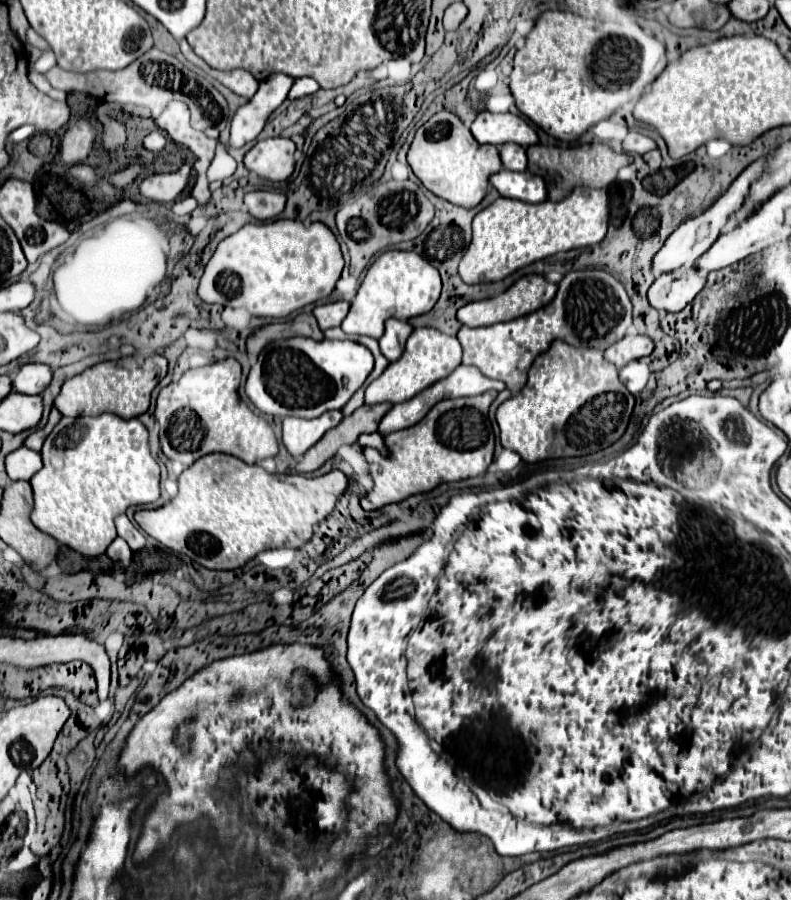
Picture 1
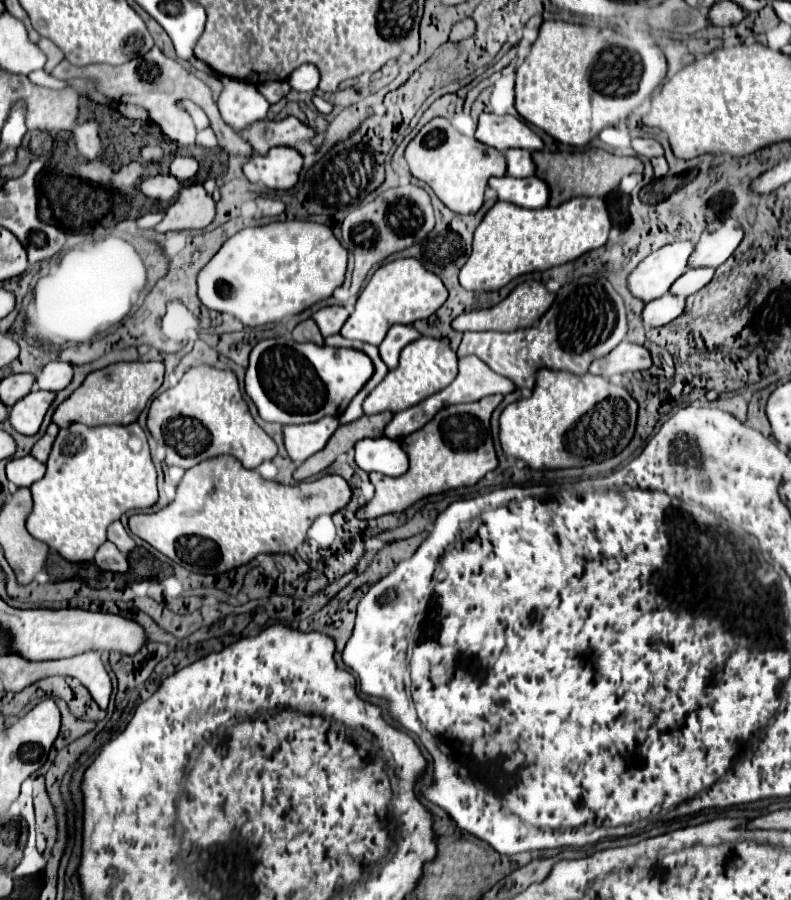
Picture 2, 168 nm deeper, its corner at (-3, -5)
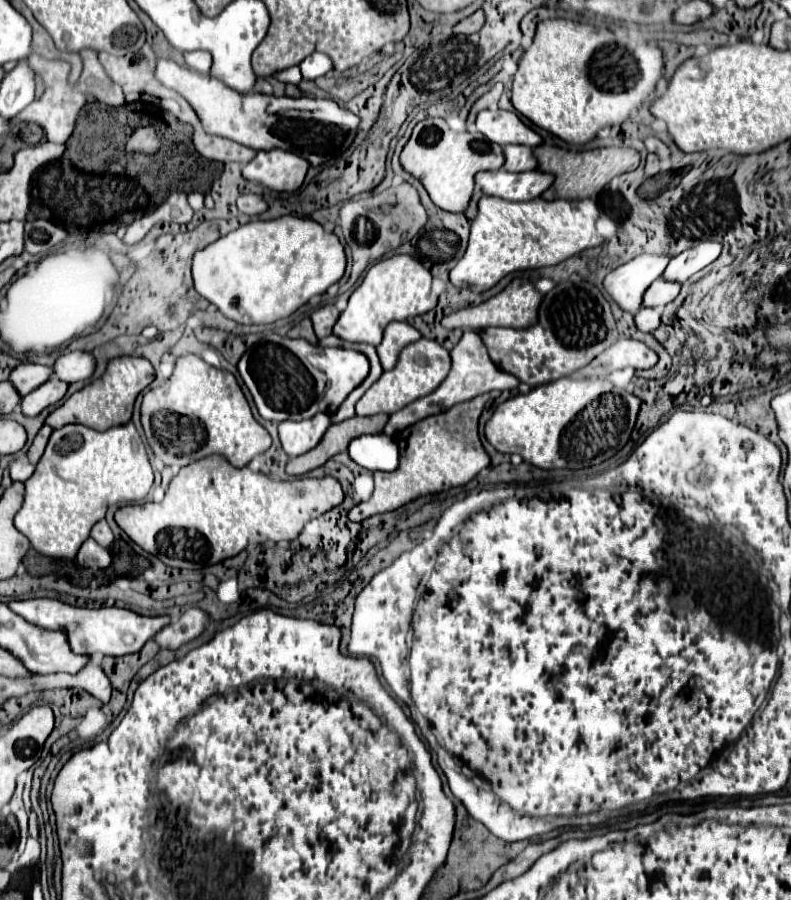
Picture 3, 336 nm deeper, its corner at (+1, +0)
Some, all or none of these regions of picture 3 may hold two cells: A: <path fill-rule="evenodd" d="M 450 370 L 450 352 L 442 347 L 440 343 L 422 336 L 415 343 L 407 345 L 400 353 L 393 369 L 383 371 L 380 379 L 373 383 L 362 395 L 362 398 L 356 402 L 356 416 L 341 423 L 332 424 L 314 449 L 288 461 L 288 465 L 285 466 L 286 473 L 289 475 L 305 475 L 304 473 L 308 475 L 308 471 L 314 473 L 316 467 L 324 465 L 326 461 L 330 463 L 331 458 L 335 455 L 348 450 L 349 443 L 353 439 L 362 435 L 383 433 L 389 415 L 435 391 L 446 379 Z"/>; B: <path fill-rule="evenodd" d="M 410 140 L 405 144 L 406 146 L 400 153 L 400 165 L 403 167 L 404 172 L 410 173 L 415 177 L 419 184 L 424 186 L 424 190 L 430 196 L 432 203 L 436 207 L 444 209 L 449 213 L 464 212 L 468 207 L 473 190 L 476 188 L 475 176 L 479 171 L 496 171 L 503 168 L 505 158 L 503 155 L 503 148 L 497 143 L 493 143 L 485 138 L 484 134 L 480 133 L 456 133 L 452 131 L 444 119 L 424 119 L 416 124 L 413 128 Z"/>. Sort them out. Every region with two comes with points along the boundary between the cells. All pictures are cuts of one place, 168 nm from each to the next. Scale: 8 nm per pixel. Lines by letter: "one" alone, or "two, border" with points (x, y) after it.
A: two, border (356, 416), (369, 416), (379, 412), (384, 412), (388, 416)
B: one

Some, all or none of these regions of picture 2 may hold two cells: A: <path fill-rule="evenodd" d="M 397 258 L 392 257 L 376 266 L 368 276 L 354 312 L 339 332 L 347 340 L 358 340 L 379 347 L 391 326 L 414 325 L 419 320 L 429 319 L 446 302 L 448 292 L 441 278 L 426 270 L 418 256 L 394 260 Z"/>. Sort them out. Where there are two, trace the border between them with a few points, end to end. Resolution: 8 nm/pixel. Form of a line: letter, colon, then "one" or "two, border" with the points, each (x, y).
A: one

